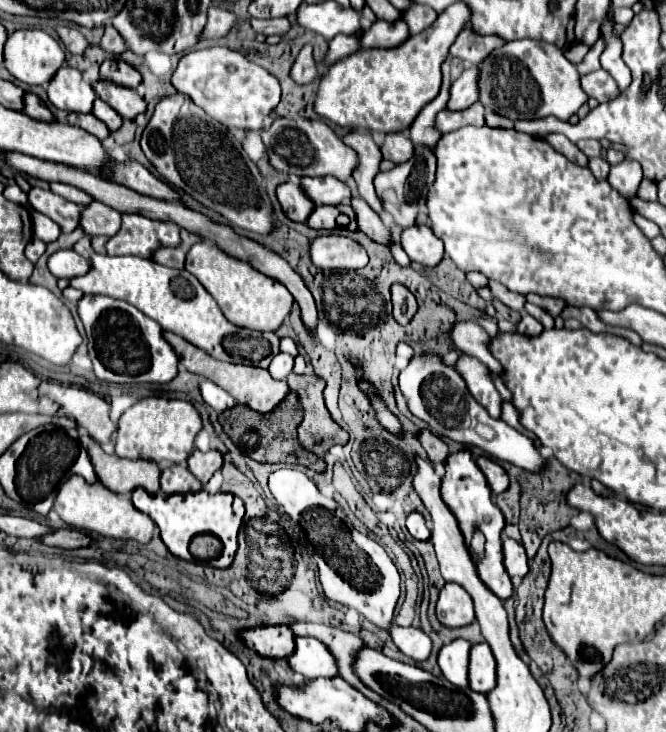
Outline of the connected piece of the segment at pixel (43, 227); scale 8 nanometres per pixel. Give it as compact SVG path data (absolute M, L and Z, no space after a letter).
M30 211L32 215L32 229L34 229L34 237L42 239L44 243L56 241L60 237L60 229L56 227L56 223L52 223L52 219L48 219L46 215L38 213L38 211Z

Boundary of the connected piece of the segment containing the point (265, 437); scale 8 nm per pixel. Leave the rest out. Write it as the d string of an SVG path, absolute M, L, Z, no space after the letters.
M294 391L288 393L288 397L270 413L262 415L252 411L246 405L236 405L230 411L220 413L220 425L222 429L230 435L234 445L248 457L256 461L266 461L266 463L298 463L304 467L312 467L314 461L318 459L310 451L306 451L298 439L296 439L296 427L302 421L302 407L298 403L298 395Z

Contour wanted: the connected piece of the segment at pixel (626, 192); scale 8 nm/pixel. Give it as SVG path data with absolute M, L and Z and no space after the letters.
M622 161L616 167L610 167L608 183L626 199L634 197L640 181L642 181L642 173L636 161Z

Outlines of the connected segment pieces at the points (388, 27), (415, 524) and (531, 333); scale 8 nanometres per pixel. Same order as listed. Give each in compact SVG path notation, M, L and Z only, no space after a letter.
M398 19L396 23L384 23L374 21L370 29L366 29L360 35L360 47L372 49L372 47L396 47L408 37L408 29L404 27L404 21Z
M410 513L406 521L406 529L416 541L428 541L430 539L430 529L426 527L426 521L420 513Z
M528 313L522 315L522 321L520 321L516 327L518 327L518 333L520 333L520 335L528 335L528 337L536 337L536 335L540 335L540 333L544 331L542 323L536 321L536 319L534 319L532 315L528 315Z

